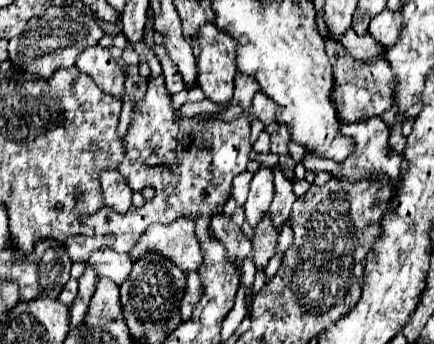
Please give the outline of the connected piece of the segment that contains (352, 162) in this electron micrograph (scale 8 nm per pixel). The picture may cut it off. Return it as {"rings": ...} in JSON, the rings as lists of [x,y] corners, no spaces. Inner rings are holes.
{"rings":[[[368,118],[364,122],[354,122],[354,124],[344,124],[344,134],[350,134],[356,142],[356,148],[354,148],[354,154],[350,154],[346,158],[346,162],[332,162],[332,160],[326,160],[326,158],[320,158],[320,156],[314,156],[314,154],[308,154],[304,156],[302,164],[306,166],[306,170],[310,172],[320,172],[320,170],[326,170],[330,172],[334,178],[340,178],[340,180],[350,180],[350,182],[356,182],[356,180],[380,180],[380,178],[388,178],[390,186],[392,186],[392,200],[394,200],[394,194],[400,186],[400,174],[402,170],[406,168],[406,160],[400,152],[392,150],[388,146],[388,136],[390,136],[390,128],[382,122],[382,118]]]}

